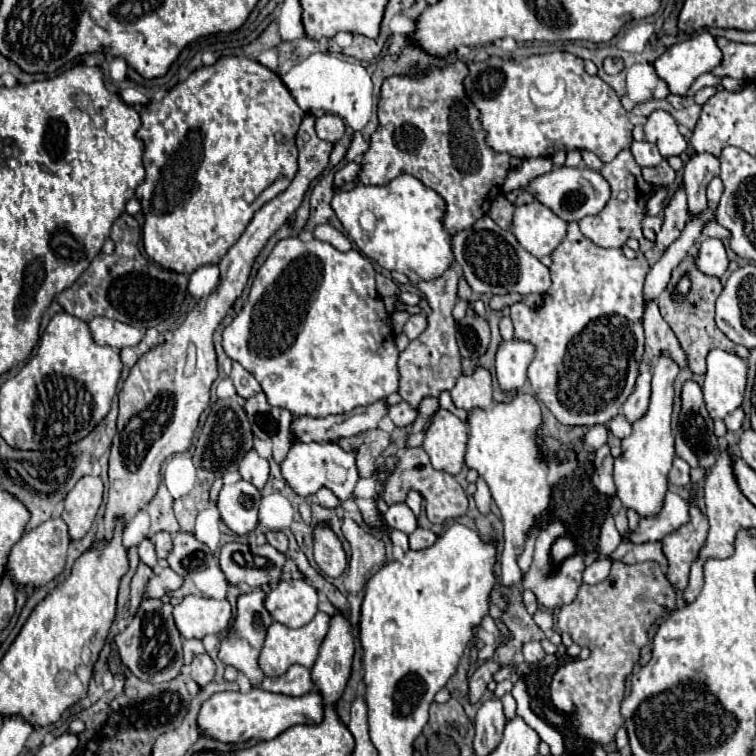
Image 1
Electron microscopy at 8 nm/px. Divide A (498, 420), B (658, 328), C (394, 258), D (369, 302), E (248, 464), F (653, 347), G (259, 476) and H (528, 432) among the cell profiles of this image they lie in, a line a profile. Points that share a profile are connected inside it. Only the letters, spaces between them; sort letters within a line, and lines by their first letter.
A H
B F
C
D
E G

